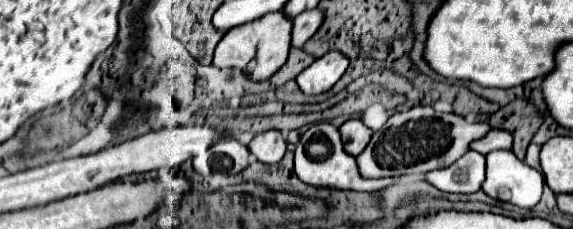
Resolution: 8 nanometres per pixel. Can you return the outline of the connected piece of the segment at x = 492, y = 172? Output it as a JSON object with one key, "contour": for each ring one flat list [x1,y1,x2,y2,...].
{"contour":[[493,151,487,155,487,177,481,187,489,197,531,209,543,193,543,173,519,161,513,151]]}

